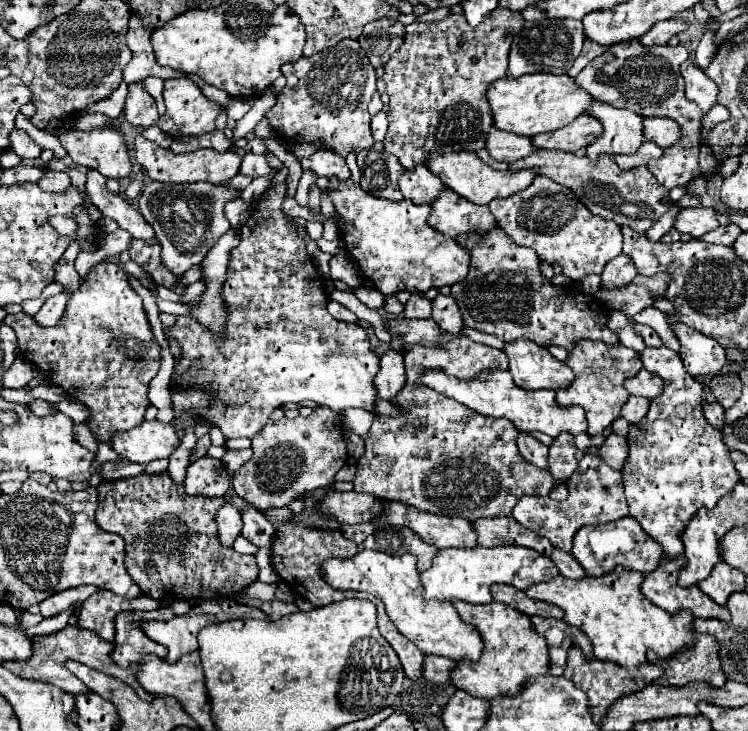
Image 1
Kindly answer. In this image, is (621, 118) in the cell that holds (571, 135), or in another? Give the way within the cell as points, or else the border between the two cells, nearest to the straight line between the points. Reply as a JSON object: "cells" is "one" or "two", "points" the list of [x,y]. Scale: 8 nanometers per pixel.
{"cells":"two","points":[[587,148],[599,135],[602,135],[602,123],[589,112]]}

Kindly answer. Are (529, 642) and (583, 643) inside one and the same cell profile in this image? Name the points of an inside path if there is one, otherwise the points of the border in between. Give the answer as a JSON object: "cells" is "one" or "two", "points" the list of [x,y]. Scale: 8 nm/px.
{"cells":"two","points":[[532,618],[531,621],[535,626],[536,634],[545,637],[549,648],[550,674]]}

